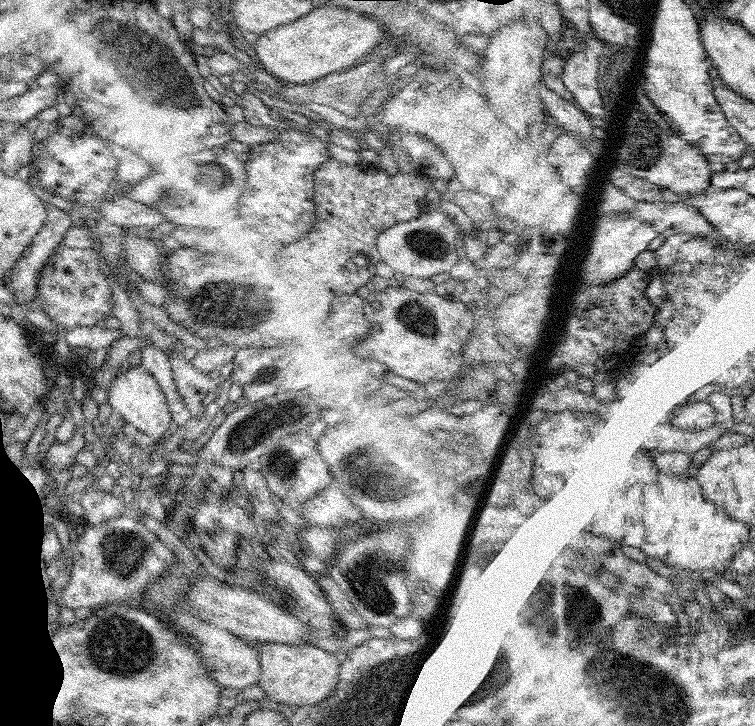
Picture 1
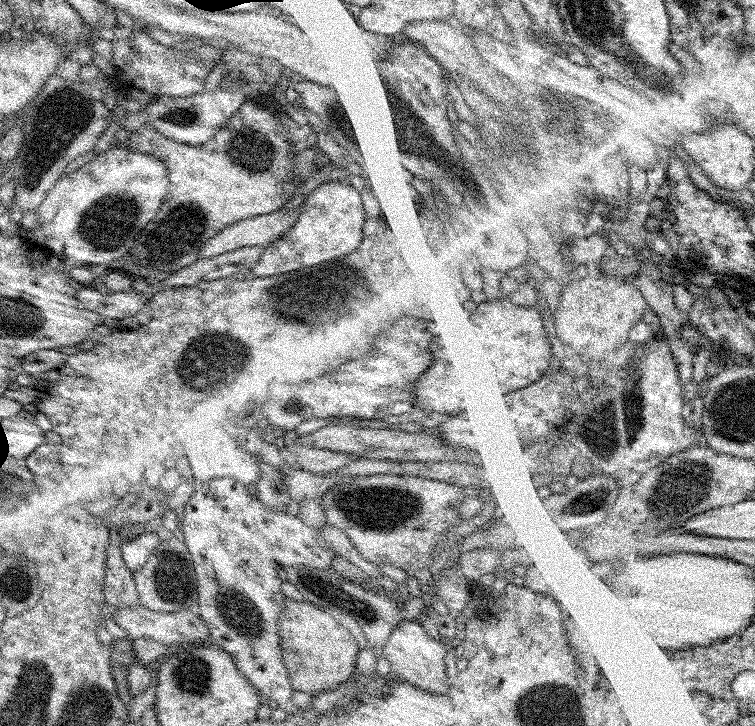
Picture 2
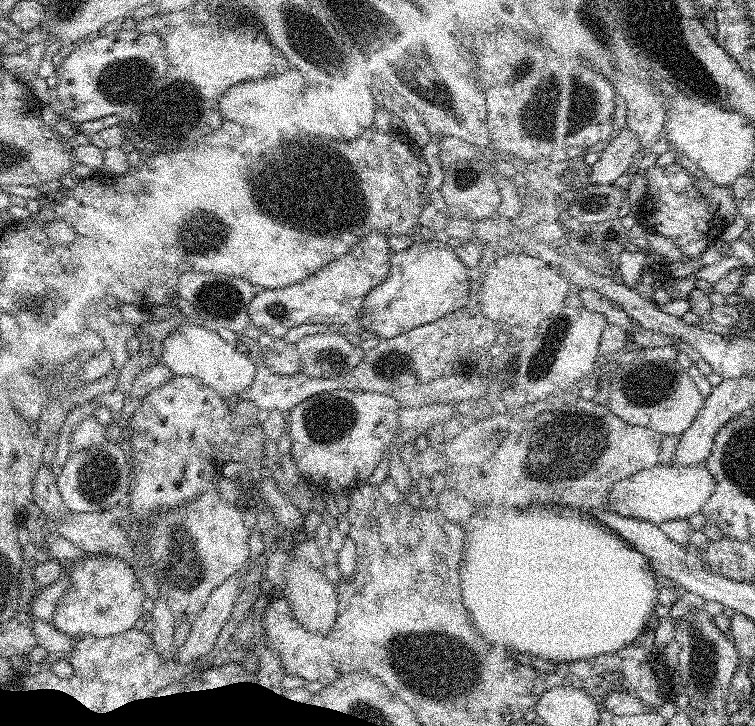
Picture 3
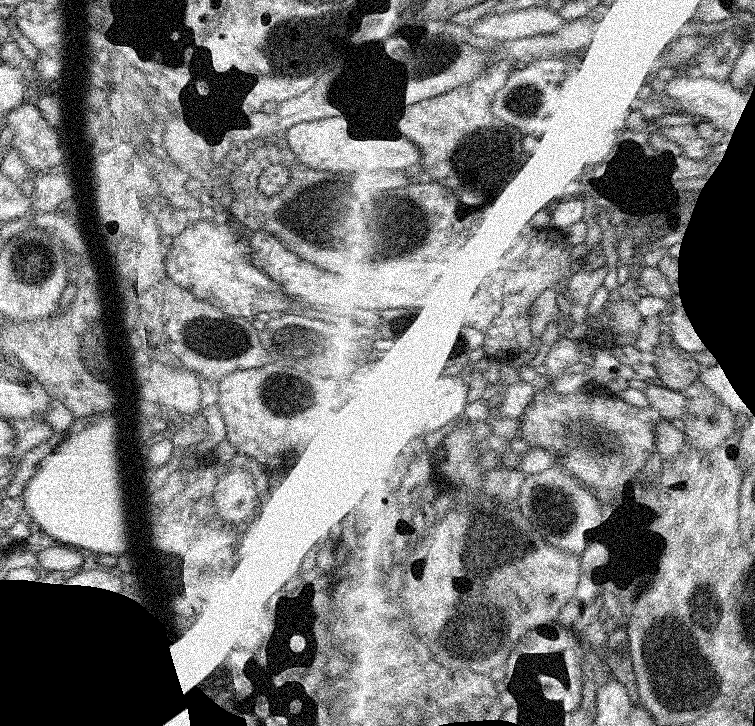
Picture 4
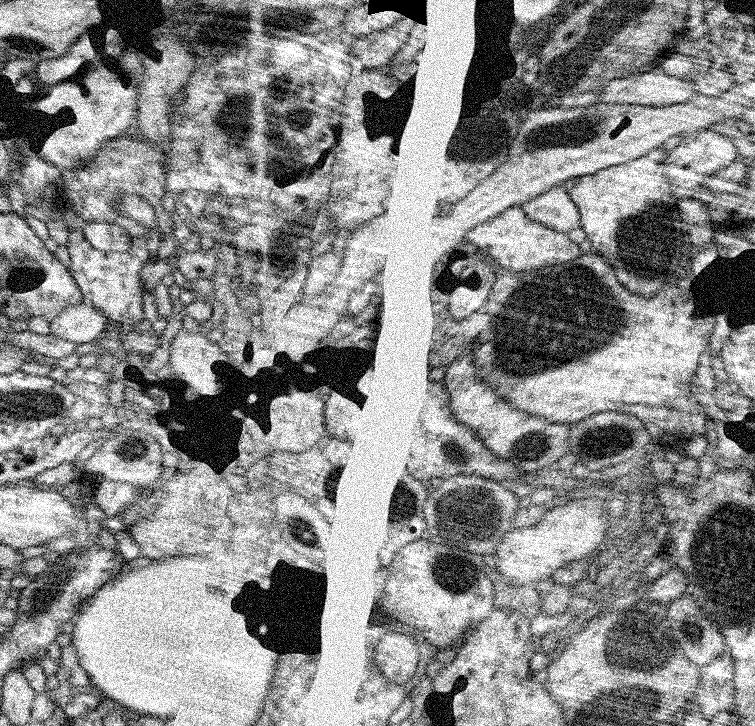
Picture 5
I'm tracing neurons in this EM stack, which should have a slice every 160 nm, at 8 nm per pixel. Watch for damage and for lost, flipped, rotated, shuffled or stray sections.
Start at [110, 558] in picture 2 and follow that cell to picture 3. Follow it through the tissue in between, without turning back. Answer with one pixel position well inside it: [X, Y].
[44, 492]

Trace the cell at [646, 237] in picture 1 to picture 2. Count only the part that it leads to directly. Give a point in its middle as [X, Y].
[724, 154]

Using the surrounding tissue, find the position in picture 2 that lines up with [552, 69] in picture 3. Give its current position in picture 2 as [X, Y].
[511, 75]

